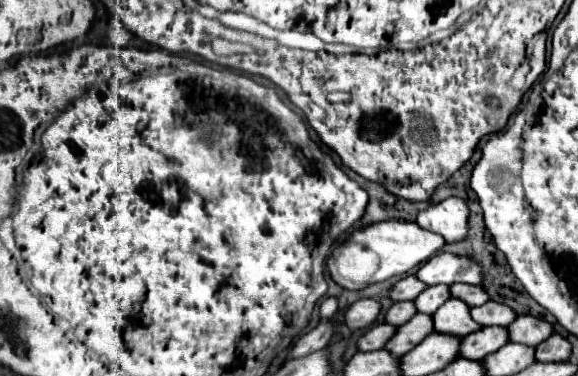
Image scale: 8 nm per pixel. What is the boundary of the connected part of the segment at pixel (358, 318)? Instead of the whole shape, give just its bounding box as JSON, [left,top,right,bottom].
[346,299,382,331]

